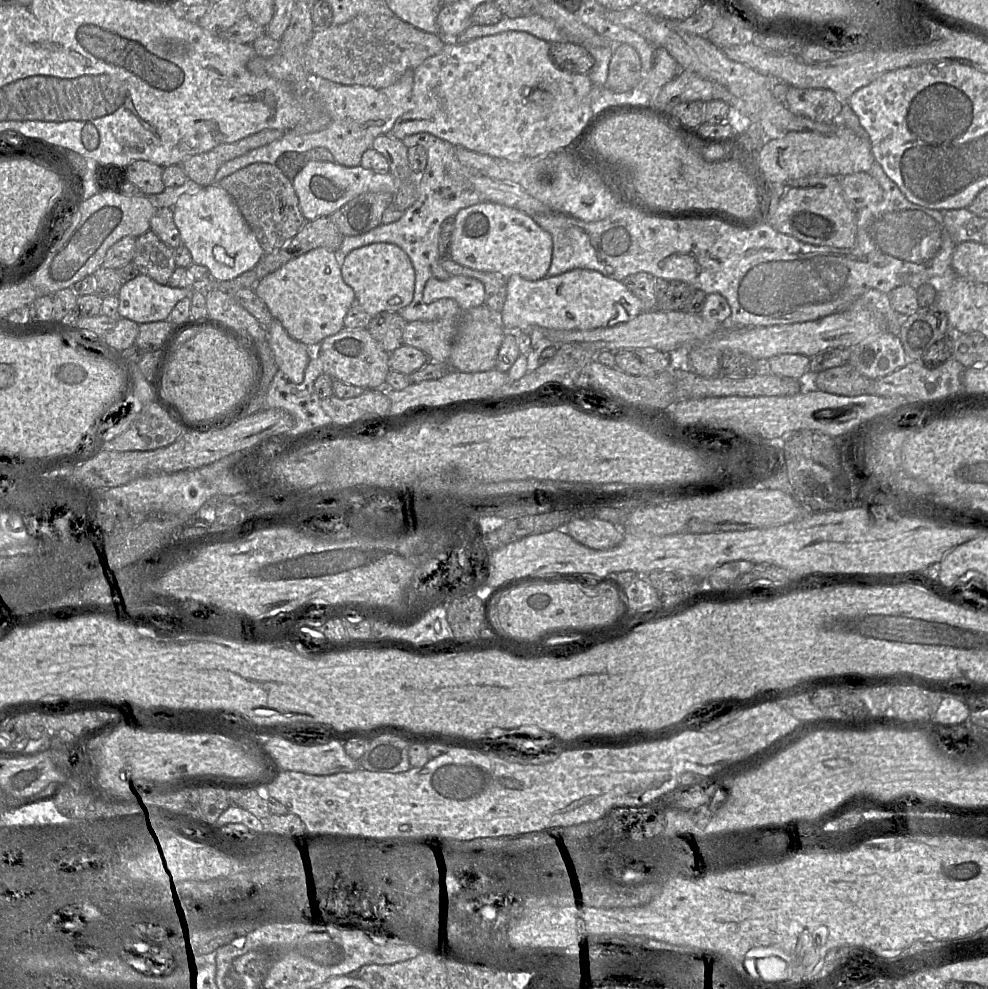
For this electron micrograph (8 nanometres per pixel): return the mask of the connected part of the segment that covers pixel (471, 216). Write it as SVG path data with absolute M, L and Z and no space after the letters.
M482 201L458 211L451 234L451 259L468 268L493 272L509 278L519 275L527 280L547 276L553 242L530 215L509 206Z

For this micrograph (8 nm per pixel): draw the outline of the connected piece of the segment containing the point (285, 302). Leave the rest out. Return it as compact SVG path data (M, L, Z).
M318 247L290 260L254 286L257 296L268 306L290 337L308 347L318 347L327 337L344 329L344 318L356 303L354 290L345 283L338 255Z

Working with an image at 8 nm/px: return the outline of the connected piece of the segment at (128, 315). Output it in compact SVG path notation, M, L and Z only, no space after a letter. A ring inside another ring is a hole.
M140 273L134 279L123 283L117 295L118 315L137 324L169 320L175 305L190 297L194 291L161 285Z

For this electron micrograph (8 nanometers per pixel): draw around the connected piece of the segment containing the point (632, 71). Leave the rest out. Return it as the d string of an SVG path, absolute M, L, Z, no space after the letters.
M615 44L605 86L614 93L628 93L641 82L641 62L628 44Z

